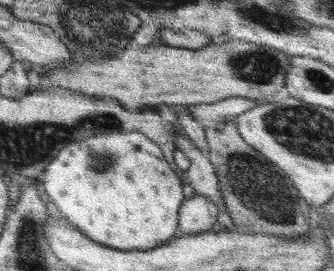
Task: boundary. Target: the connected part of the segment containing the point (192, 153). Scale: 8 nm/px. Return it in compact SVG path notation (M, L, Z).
M176 135L176 145L191 162L185 170L185 182L190 184L196 195L208 197L219 205L220 210L227 211L218 188L218 179L207 155L200 152L184 135Z

